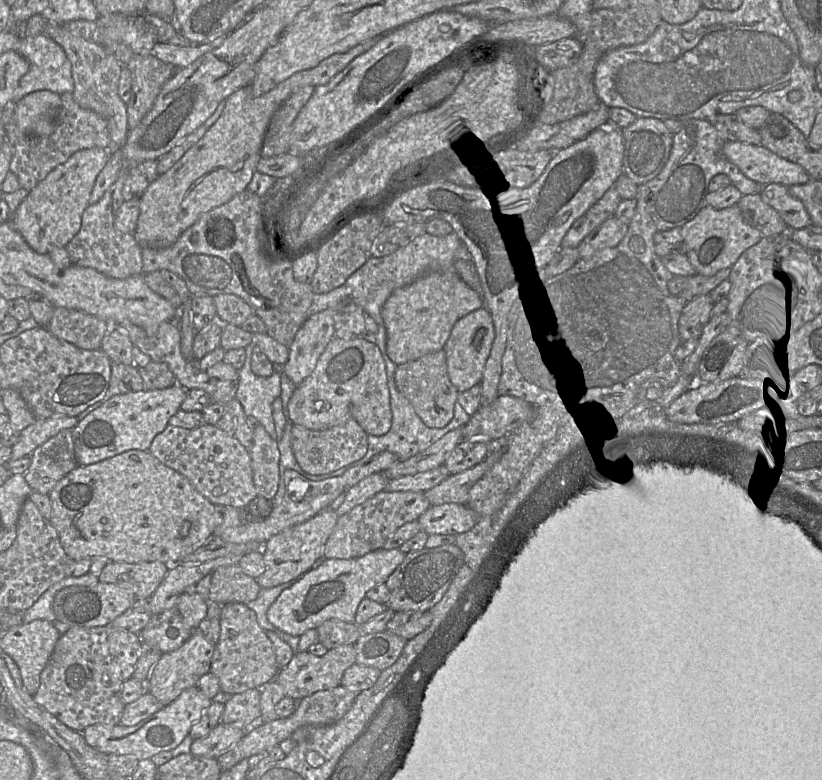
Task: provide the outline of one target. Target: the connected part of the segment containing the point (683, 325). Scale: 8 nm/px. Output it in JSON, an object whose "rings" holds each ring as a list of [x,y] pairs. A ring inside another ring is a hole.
{"rings":[[[708,295],[699,296],[688,302],[679,318],[679,335],[682,341],[700,338],[712,317],[713,304]]]}

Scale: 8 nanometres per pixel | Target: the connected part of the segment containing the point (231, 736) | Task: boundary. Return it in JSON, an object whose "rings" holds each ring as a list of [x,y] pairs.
{"rings":[[[220,722],[208,735],[193,741],[190,754],[218,758],[245,735],[246,730],[233,723]]]}

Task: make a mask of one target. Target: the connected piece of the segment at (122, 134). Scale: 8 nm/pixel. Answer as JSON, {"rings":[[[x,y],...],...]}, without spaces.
{"rings":[[[48,23],[44,33],[64,49],[71,63],[74,80],[74,100],[80,107],[98,113],[107,121],[111,138],[109,151],[112,154],[120,150],[124,146],[130,131],[127,103],[123,102],[118,94],[119,79],[124,66],[102,45],[76,36],[62,25]]]}

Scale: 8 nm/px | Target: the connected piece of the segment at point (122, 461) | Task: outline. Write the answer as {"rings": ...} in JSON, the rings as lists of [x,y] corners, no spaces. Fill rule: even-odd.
{"rings":[[[138,449],[128,450],[87,466],[78,465],[58,481],[48,495],[52,505],[50,522],[58,532],[64,551],[72,560],[81,560],[91,557],[106,557],[108,560],[116,562],[141,563],[161,561],[169,565],[181,564],[184,557],[196,551],[212,538],[216,528],[223,522],[222,508],[227,507],[216,506],[200,494],[184,475],[161,463],[149,451]]]}

